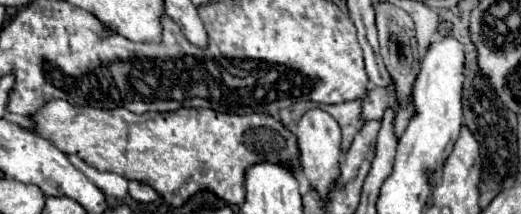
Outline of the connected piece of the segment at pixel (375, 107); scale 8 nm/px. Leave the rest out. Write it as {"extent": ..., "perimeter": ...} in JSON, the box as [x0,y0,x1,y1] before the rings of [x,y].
{"extent":[362,82,396,120],"perimeter":[[[392,82],[388,90],[380,90],[378,86],[372,86],[372,90],[368,92],[364,100],[362,116],[364,120],[380,120],[388,106],[396,108],[396,82]]]}

